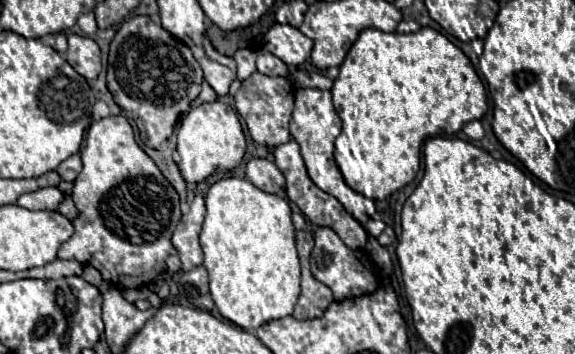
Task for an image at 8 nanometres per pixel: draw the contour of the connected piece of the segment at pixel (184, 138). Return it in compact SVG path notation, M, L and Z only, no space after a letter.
M205 102L195 106L181 122L177 132L177 152L181 156L181 174L185 182L203 182L215 172L227 172L241 164L245 154L245 134L237 112L223 102Z

